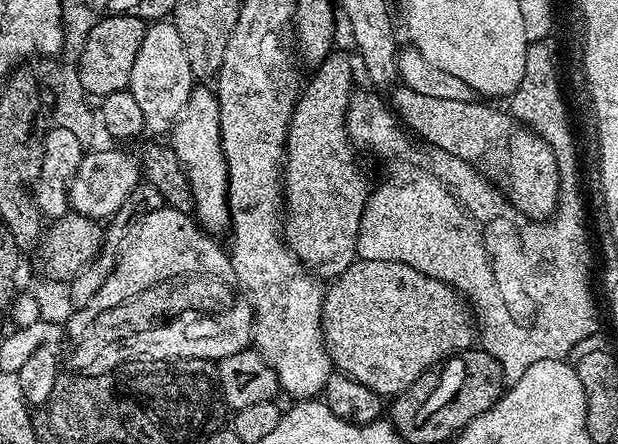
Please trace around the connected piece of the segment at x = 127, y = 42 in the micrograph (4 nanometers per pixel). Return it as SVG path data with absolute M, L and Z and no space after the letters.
M112 16L99 18L79 49L79 73L77 79L88 97L102 98L114 92L124 91L133 72L133 58L141 50L141 38L147 33L147 24L136 16Z

